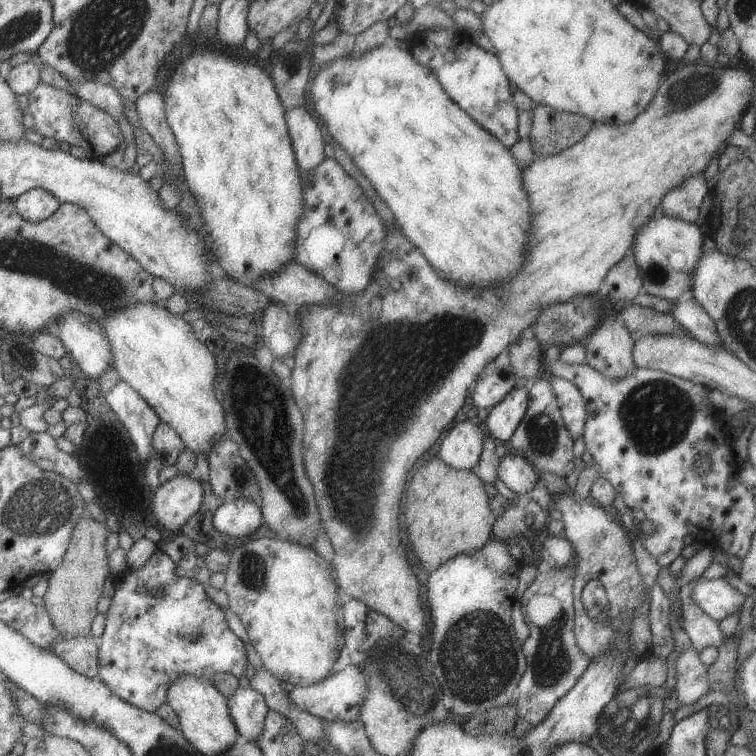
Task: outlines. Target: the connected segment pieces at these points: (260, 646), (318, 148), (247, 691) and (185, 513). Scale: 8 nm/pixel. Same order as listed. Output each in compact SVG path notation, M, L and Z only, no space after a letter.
M276 536L243 539L243 544L234 546L228 553L229 566L224 572L222 589L227 596L229 609L241 620L262 667L279 682L289 682L294 687L303 688L333 674L342 649L342 632L337 624L340 609L336 604L337 584L332 564L315 554L312 547L293 544Z
M301 105L284 108L284 120L297 167L300 172L313 170L325 159L325 130Z
M250 686L237 687L237 690L226 698L226 704L240 739L256 743L269 709L263 695Z
M178 474L155 489L149 508L157 524L176 535L201 503L200 480Z

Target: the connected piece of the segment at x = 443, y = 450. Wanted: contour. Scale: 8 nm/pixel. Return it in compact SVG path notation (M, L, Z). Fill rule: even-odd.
M470 418L457 422L441 438L439 458L447 466L457 470L472 470L479 462L485 429L474 424L474 421Z

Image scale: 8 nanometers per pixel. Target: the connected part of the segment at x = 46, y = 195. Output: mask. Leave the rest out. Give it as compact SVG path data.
M41 188L23 192L13 204L19 216L31 223L46 220L60 206L55 196Z

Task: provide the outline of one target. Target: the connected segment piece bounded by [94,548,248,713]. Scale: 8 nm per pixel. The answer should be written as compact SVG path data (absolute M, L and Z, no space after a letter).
M156 548L143 568L127 569L112 581L114 593L106 611L103 633L98 639L99 668L94 679L107 684L107 688L119 699L139 710L154 713L167 702L167 688L175 678L197 676L211 679L217 673L230 674L235 678L245 675L248 663L244 644L227 627L221 606L206 596L199 582L177 576L175 564L163 551Z

